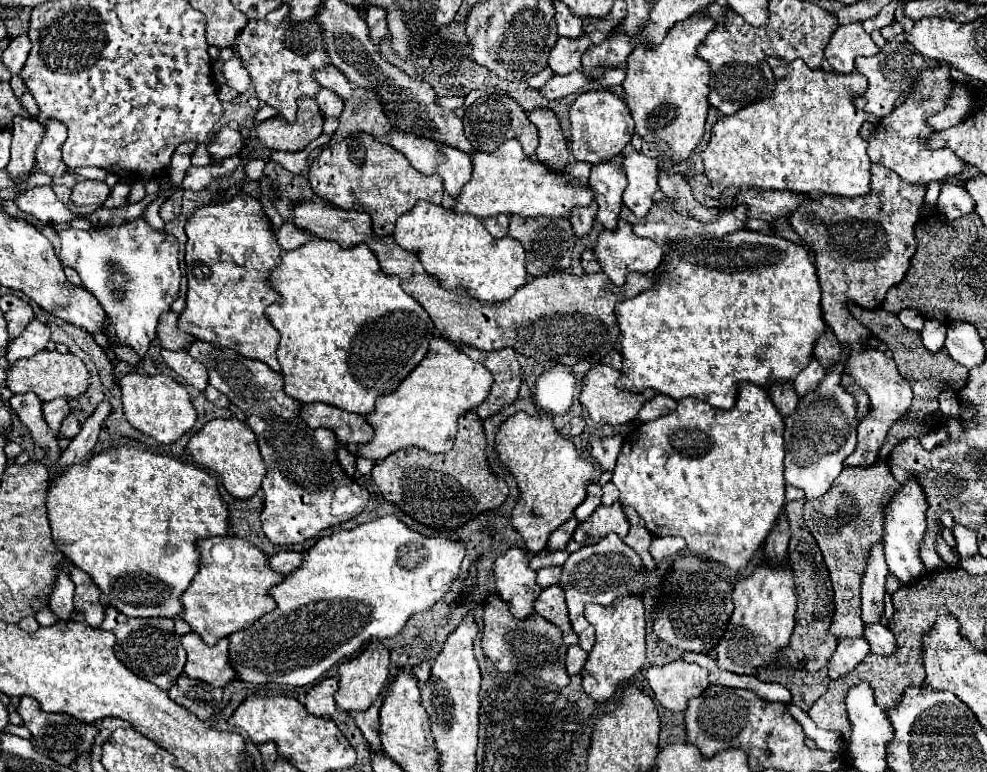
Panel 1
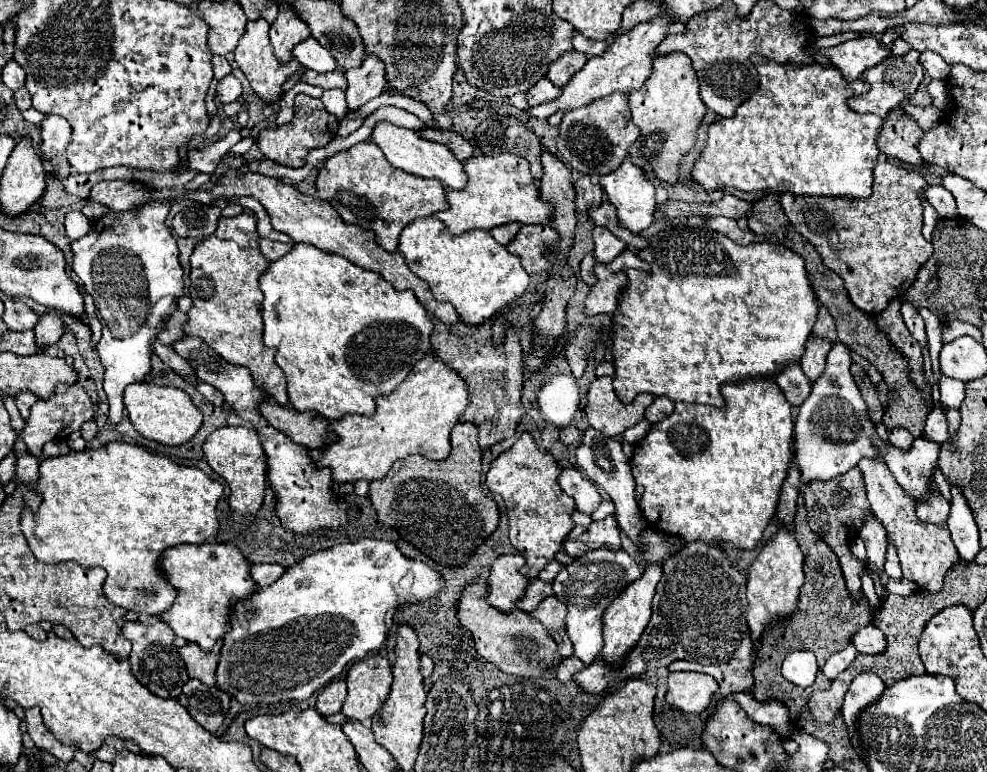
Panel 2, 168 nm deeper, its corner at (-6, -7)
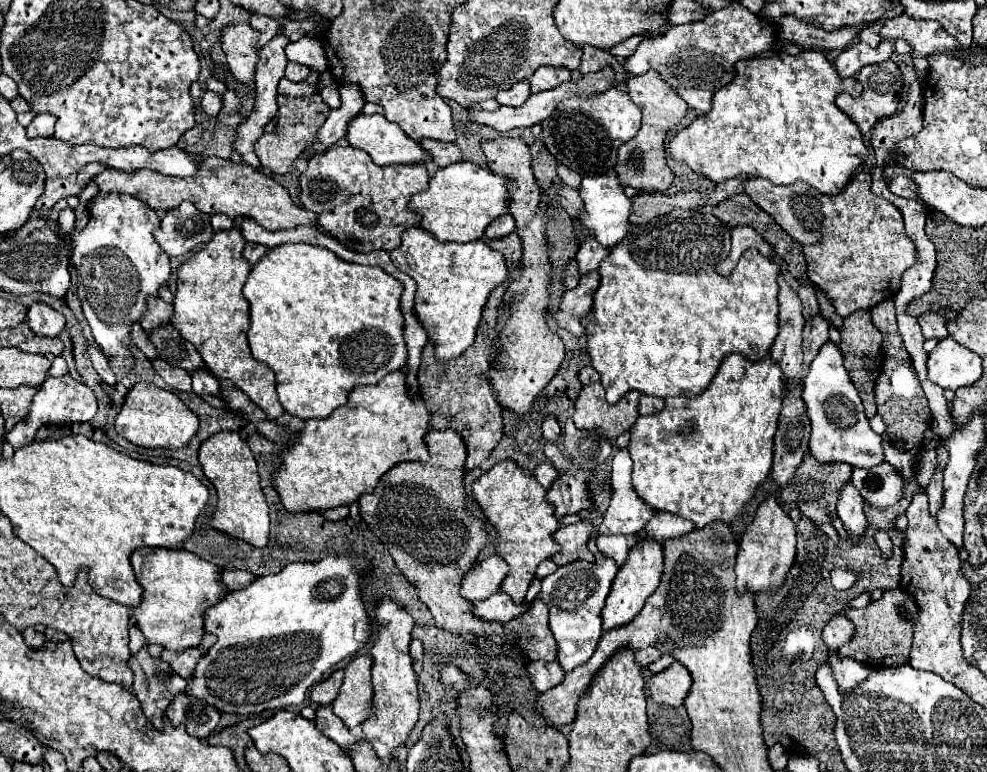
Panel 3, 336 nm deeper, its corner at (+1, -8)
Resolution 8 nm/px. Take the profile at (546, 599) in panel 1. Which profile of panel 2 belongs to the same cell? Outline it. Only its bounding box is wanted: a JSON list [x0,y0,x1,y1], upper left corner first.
[532,595,572,657]

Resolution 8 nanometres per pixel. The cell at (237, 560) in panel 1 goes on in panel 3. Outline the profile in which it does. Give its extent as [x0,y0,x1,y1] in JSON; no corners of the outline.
[131,548,229,652]

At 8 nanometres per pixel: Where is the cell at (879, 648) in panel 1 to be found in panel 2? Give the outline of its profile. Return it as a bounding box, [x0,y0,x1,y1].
[852,623,884,655]

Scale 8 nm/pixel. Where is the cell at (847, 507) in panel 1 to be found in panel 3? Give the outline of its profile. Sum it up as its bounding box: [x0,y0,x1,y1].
[781,454,851,526]

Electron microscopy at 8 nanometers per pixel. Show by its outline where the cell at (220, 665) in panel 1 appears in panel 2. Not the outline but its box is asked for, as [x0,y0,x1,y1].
[178,639,222,685]

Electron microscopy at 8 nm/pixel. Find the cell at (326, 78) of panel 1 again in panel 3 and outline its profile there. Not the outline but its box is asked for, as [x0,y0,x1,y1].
[285,62,309,82]

